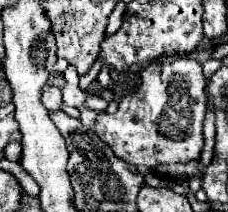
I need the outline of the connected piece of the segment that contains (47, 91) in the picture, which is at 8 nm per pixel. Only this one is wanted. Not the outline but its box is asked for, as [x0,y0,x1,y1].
[41,85,61,111]

